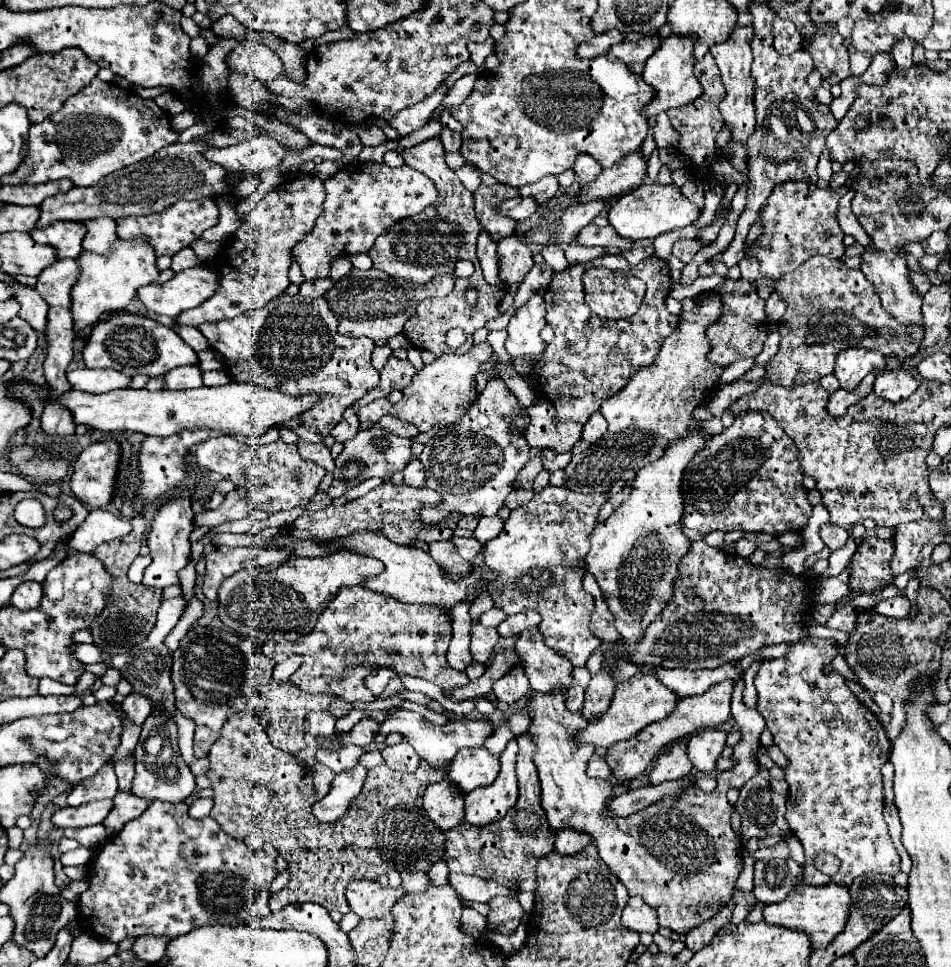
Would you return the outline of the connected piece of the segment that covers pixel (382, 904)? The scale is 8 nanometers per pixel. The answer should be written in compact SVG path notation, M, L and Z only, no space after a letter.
M355 880L347 886L345 898L359 918L383 918L391 910L393 902L397 902L405 894L402 886L381 888L377 882Z

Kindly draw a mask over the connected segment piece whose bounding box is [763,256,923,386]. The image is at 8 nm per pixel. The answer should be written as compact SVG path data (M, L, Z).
M811 256L797 270L781 276L775 284L775 292L783 296L787 304L787 312L779 322L779 332L781 332L779 352L765 366L765 376L763 376L765 382L779 384L779 386L799 386L807 382L819 382L823 376L833 372L835 356L847 348L877 350L883 356L895 354L899 358L913 356L919 352L921 338L923 338L921 322L909 324L909 326L893 322L893 318L885 314L879 294L873 290L873 284L865 278L865 274L861 270L849 268L841 260L833 260L827 256Z

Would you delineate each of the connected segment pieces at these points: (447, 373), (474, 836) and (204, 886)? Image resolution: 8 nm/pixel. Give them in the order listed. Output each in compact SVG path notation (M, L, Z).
M477 344L469 352L457 356L439 356L433 364L423 366L413 378L411 384L403 390L403 398L393 406L391 416L411 422L419 428L419 432L429 432L433 426L445 422L455 424L459 422L479 400L479 392L475 392L475 374L481 370L481 364L489 362L493 350L491 346Z
M521 734L519 754L517 754L519 800L507 812L505 818L491 822L487 826L471 826L469 822L461 822L459 826L445 830L445 838L447 838L445 862L451 872L473 874L485 880L495 880L497 884L505 886L513 894L535 890L535 866L539 858L543 858L553 850L555 834L541 806L541 788L531 756L533 756L533 746L529 742L529 734Z
M151 802L139 818L127 822L119 834L109 838L95 852L93 860L87 864L89 888L79 898L79 922L87 932L95 932L117 944L125 938L139 936L175 938L199 926L235 926L255 914L269 914L269 886L277 876L275 860L263 850L251 850L245 842L223 834L213 818L191 818L187 808L185 802Z

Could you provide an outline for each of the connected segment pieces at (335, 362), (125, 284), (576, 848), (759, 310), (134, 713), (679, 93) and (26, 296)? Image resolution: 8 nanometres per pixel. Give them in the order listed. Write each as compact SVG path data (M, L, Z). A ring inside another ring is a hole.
M281 294L261 310L217 324L201 324L199 330L209 340L209 346L225 358L225 370L231 380L253 382L295 398L315 396L317 402L311 410L275 428L289 428L305 442L323 442L333 426L341 422L343 412L371 388L379 386L379 372L371 366L373 340L341 336L337 326L339 320L325 296L303 298L301 294Z
M121 242L113 244L109 256L83 252L77 262L81 262L81 278L77 278L75 288L71 290L71 314L73 314L73 332L79 336L85 328L93 326L97 318L105 312L125 310L135 298L137 288L149 286L157 280L159 270L155 268L155 254L149 250L147 242Z
M561 830L555 838L555 850L559 854L579 854L591 842L589 834L577 834L573 830Z
M725 278L725 284L711 290L715 292L721 302L723 302L723 314L721 318L711 324L707 328L707 338L709 338L709 344L711 344L711 352L707 354L709 356L709 362L725 368L741 358L755 358L761 354L763 350L763 342L767 338L767 314L765 314L765 300L761 300L757 296L757 288L753 286L751 292L743 292L737 284L739 280L729 280Z
M129 694L123 704L121 704L123 712L125 712L125 718L137 726L141 726L147 718L147 714L151 712L151 702L149 698L141 696L141 694Z
M671 34L669 38L665 38L665 44L661 44L657 54L647 58L641 76L643 76L643 82L655 90L653 98L643 108L643 116L647 120L653 120L659 112L667 112L671 108L683 108L701 94L701 84L697 82L697 78L693 74L693 64L695 64L695 60L691 56L693 44L695 44L693 36Z
M17 284L17 302L21 304L21 310L19 310L19 318L27 320L31 324L33 330L45 334L47 330L47 306L45 306L45 300L35 292L35 290L25 290L25 286Z

